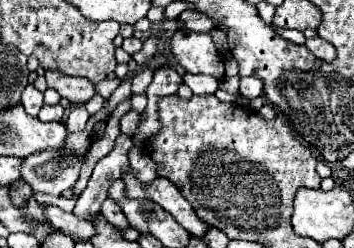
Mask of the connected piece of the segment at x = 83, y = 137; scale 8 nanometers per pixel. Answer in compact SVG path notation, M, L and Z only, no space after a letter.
M124 78L120 82L120 86L114 90L112 98L108 100L106 108L101 108L94 116L91 116L87 122L86 130L82 134L68 134L68 140L64 142L62 150L42 150L36 152L34 156L28 156L22 164L22 180L26 180L34 192L46 192L46 194L56 194L60 196L62 192L74 188L76 180L80 178L80 168L82 168L82 160L86 158L90 146L92 146L92 132L95 121L101 121L106 118L108 112L112 112L122 100L126 100L132 94L130 90L130 78Z

